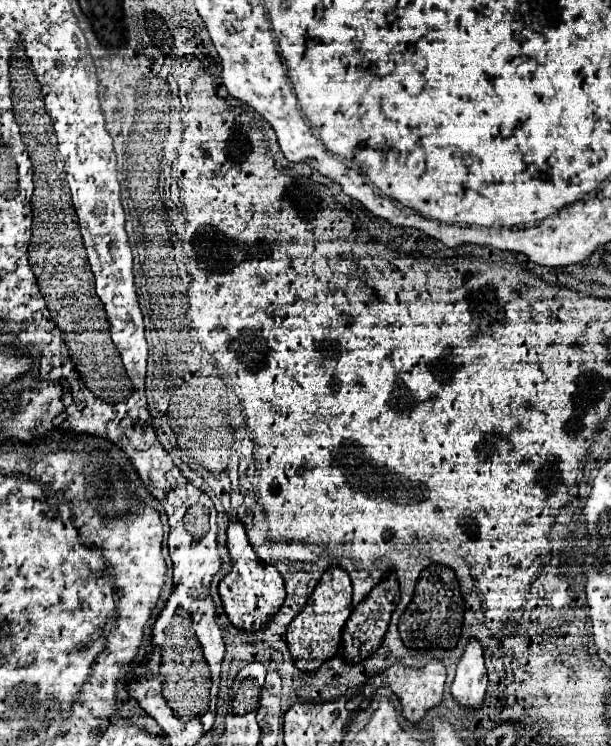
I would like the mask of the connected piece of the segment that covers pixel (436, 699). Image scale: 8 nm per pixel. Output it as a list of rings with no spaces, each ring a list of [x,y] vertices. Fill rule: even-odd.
[[[432,660],[420,670],[402,664],[394,664],[386,670],[386,686],[398,696],[402,716],[412,724],[418,724],[430,708],[442,702],[444,682],[446,668],[438,660]]]

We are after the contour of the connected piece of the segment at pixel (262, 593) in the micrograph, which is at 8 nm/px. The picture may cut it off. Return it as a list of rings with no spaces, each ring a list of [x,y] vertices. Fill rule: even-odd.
[[[230,520],[228,524],[228,552],[232,556],[232,572],[220,582],[220,598],[224,602],[226,614],[238,630],[260,632],[270,624],[272,616],[278,614],[280,606],[284,604],[284,580],[272,564],[264,564],[256,556],[246,538],[244,526],[238,520]]]

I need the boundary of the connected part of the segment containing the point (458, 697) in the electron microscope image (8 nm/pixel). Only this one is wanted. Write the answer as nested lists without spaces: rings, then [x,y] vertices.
[[[476,640],[468,642],[468,648],[458,664],[456,678],[452,684],[452,696],[462,708],[480,708],[488,686],[488,674],[484,668],[482,648]]]

